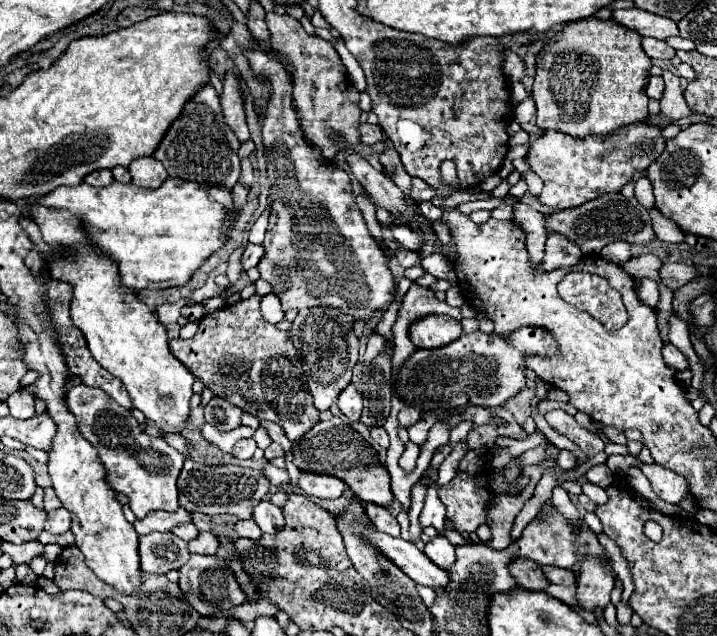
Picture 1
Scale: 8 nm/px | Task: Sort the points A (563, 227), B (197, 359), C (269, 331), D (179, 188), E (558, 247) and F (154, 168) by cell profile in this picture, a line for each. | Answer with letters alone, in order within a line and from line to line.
A
B C
D
E
F

